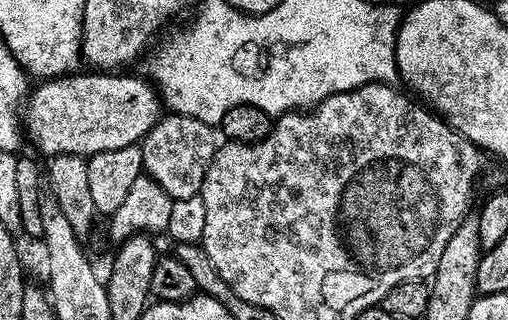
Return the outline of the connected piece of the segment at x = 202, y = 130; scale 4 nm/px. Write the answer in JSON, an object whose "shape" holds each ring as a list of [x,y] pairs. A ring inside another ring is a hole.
{"shape":[[[164,114],[141,140],[143,171],[150,179],[157,181],[157,185],[161,185],[161,189],[165,189],[171,199],[184,199],[200,194],[205,173],[215,156],[215,131],[212,124],[197,121],[197,117],[192,115]]]}

